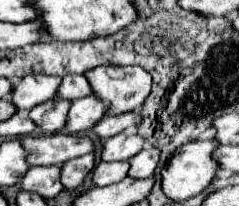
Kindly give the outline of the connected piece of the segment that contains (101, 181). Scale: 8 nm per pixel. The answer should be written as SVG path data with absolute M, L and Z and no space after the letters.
M100 162L94 168L92 182L96 186L108 186L126 178L126 172L128 172L128 162Z

